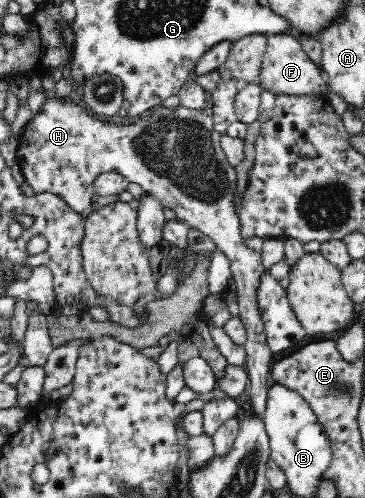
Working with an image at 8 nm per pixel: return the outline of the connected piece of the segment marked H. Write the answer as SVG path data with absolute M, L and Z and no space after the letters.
M54 97L46 98L43 104L43 108L41 108L41 112L39 112L39 114L35 114L33 118L27 122L27 126L25 126L25 132L23 133L24 134L21 136L21 138L19 138L20 146L16 152L16 161L20 165L24 180L35 192L38 193L49 191L53 194L60 194L61 197L65 199L65 202L68 202L69 205L73 207L73 209L83 212L92 203L91 196L94 193L94 186L92 182L94 181L94 178L101 173L116 171L123 175L129 183L137 183L144 191L149 191L151 194L153 194L153 196L157 197L165 208L171 208L171 210L174 210L179 220L184 220L191 228L200 230L203 234L206 234L214 242L216 248L219 248L219 250L221 250L221 252L223 252L223 254L229 258L229 262L231 262L231 274L237 283L238 303L240 310L239 316L241 317L241 320L243 321L243 324L246 327L248 333L248 338L244 345L248 356L246 359L246 364L243 367L247 370L249 379L251 380L251 384L249 384L249 399L251 410L253 414L259 414L263 417L266 410L268 394L267 377L270 375L271 360L273 360L274 353L270 350L270 347L267 343L266 329L263 324L263 317L261 317L261 307L259 307L259 295L257 295L257 292L259 292L261 276L263 276L267 270L265 265L263 265L262 253L251 248L247 248L244 245L244 238L241 236L240 218L237 214L235 214L234 206L232 203L232 192L236 187L236 170L227 162L227 159L222 153L222 148L220 145L221 135L219 135L219 132L215 131L214 124L212 123L212 115L205 113L205 109L191 110L179 105L177 108L171 108L171 110L169 110L168 108L163 108L160 105L154 107L151 110L151 113L147 116L135 119L129 124L126 123L115 125L110 124L109 122L103 122L98 118L95 118L92 113L89 113L89 111L87 111L85 108L82 108L73 101Z

